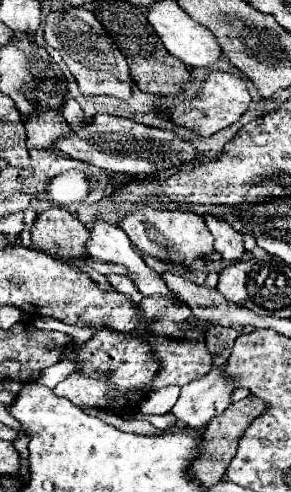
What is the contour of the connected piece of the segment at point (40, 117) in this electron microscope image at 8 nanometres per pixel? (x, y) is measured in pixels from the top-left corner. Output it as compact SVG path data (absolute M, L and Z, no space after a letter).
M34 113L34 117L22 117L24 127L26 127L26 137L28 145L36 149L52 149L54 141L58 137L70 135L70 125L66 123L54 123L52 117L62 117L62 113Z

